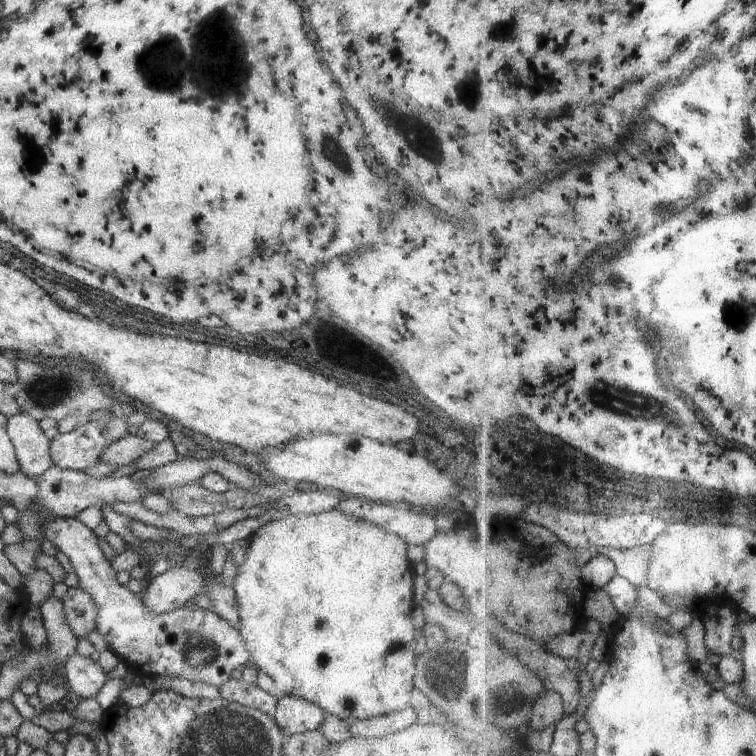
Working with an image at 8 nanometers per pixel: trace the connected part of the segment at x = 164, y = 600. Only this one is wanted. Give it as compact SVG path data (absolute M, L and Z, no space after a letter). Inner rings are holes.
M175 567L173 569L153 577L148 586L137 594L144 608L152 614L164 614L176 608L186 606L188 600L192 600L196 594L202 594L202 574L190 567Z

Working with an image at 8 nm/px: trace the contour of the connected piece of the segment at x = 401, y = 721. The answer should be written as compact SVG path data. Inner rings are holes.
M408 705L390 714L381 714L366 720L354 720L350 730L356 738L376 739L400 732L417 720L416 711Z

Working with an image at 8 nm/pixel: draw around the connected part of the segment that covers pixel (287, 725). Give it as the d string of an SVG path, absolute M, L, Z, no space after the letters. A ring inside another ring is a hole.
M290 695L278 699L273 719L288 736L319 730L325 719L325 710L313 702Z

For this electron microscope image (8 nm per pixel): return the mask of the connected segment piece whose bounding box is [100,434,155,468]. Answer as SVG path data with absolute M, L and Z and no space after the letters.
M126 435L116 442L112 442L108 448L104 448L102 456L100 456L100 463L110 464L114 468L124 466L132 463L132 460L148 454L155 443L140 438L136 435Z

